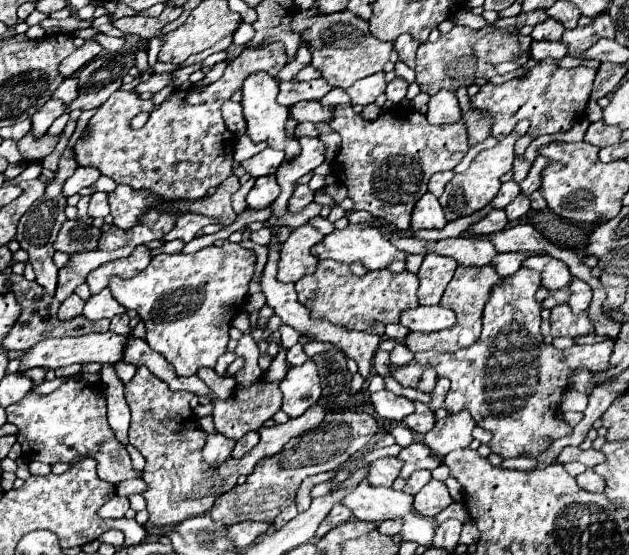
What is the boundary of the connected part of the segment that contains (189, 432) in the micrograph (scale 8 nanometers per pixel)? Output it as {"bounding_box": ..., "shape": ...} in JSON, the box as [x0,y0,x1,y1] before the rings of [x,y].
{"bounding_box":[125,367,325,527],"shape":[[[139,367],[135,377],[125,385],[125,399],[131,409],[129,443],[145,457],[145,471],[141,479],[147,483],[147,489],[141,495],[147,501],[149,521],[159,527],[177,525],[183,519],[207,513],[213,507],[217,495],[223,495],[237,485],[239,475],[251,475],[263,457],[279,453],[291,437],[309,431],[325,419],[325,407],[315,403],[297,419],[289,419],[283,425],[261,427],[257,431],[259,443],[253,447],[253,451],[241,459],[231,457],[223,463],[217,463],[217,469],[213,469],[203,461],[201,455],[207,433],[199,429],[197,417],[189,407],[191,397],[193,395],[187,391],[171,391],[169,385],[147,371],[147,367]]]}

